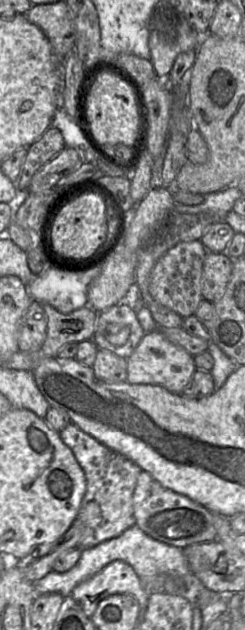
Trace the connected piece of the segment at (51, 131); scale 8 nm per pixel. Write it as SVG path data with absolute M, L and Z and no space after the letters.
M51 125L41 137L27 148L25 161L16 181L20 194L27 192L34 174L64 148L64 138L54 125Z

